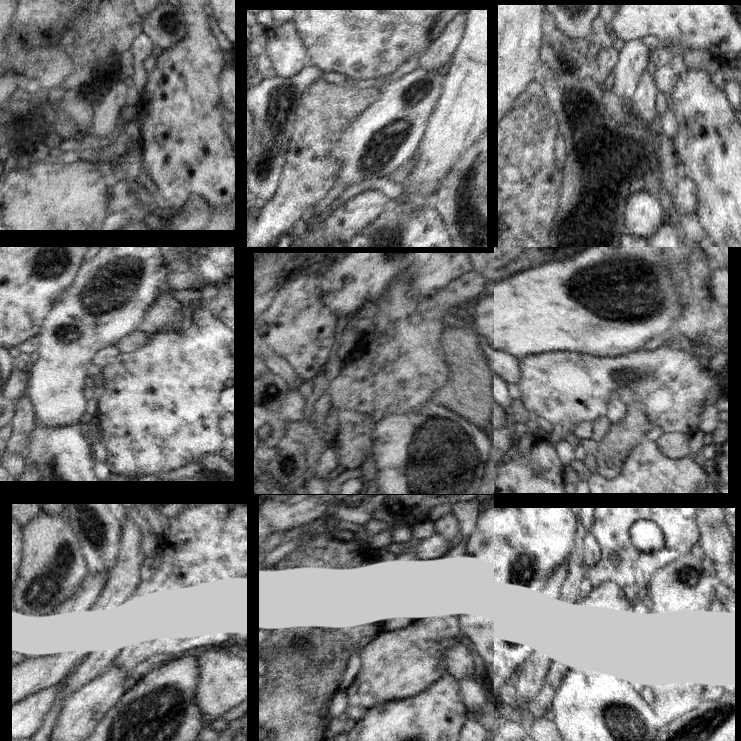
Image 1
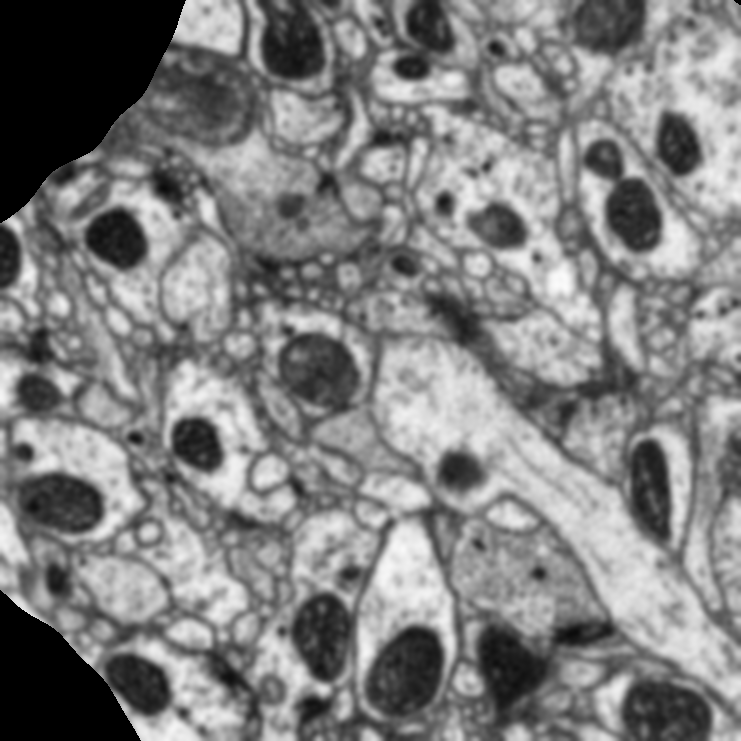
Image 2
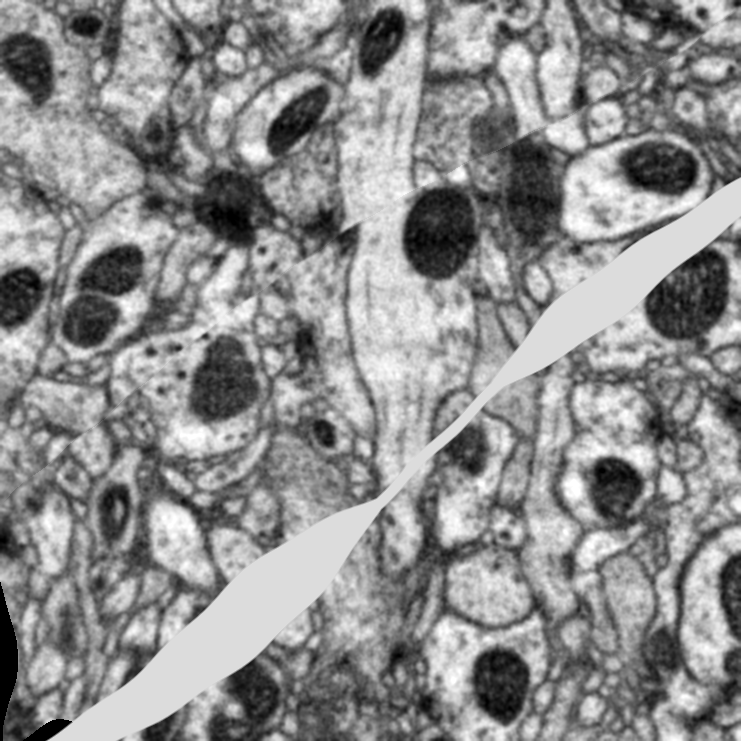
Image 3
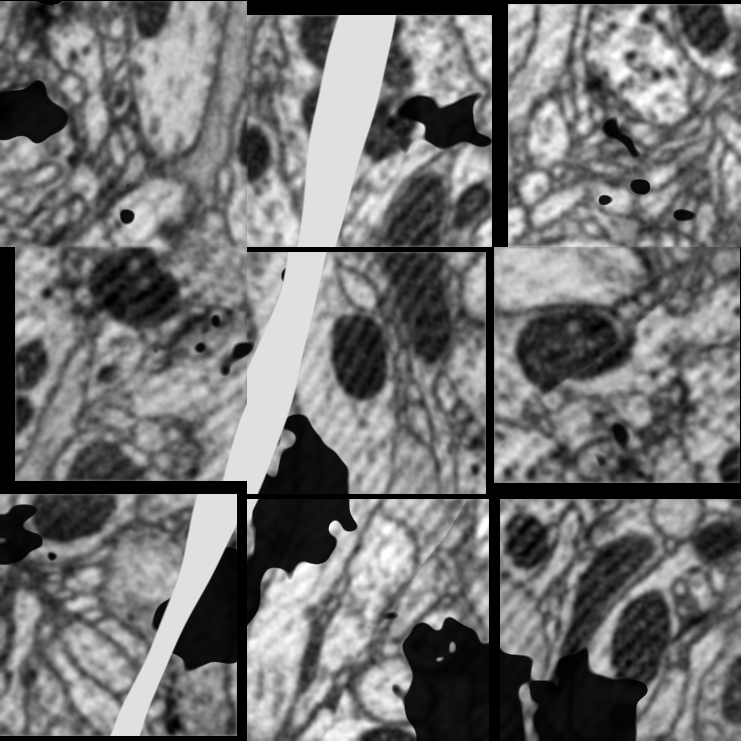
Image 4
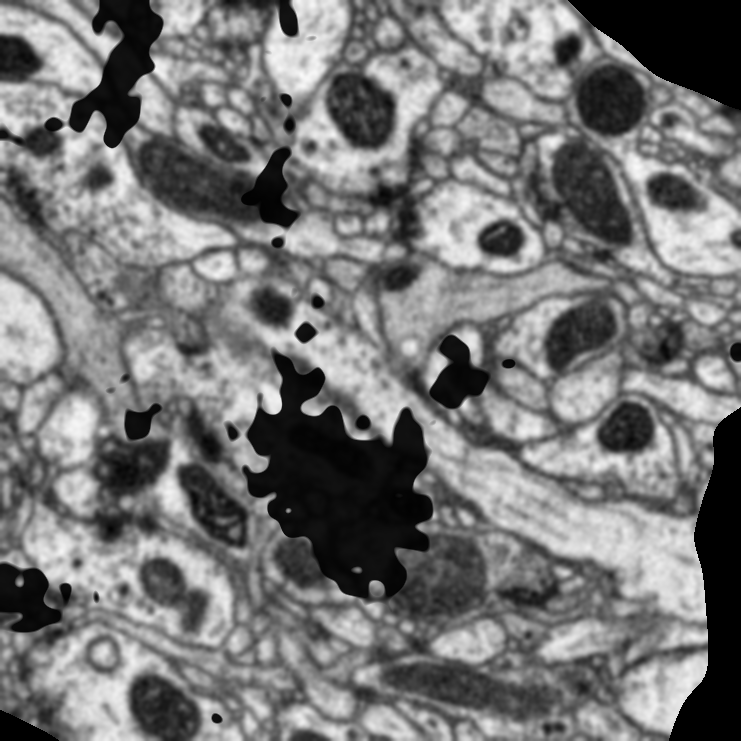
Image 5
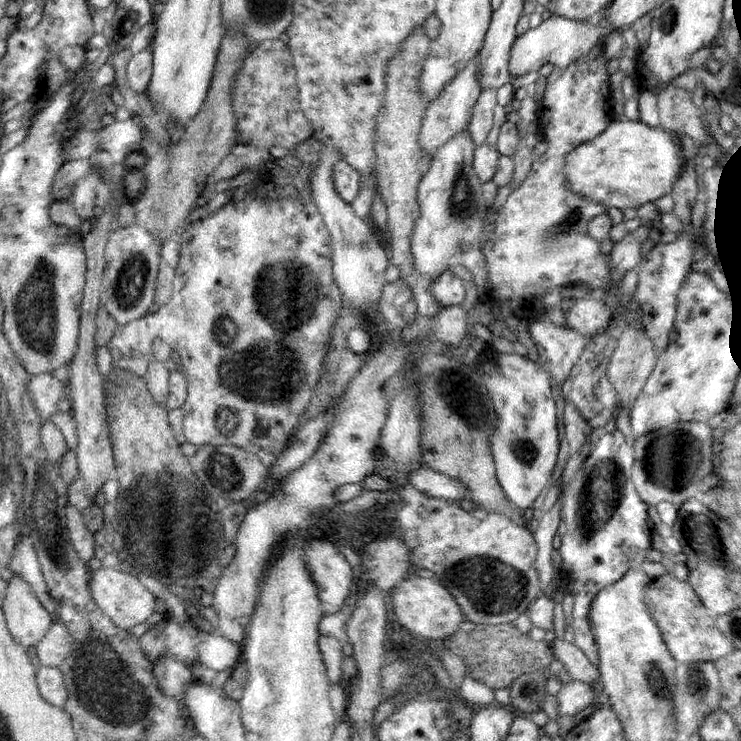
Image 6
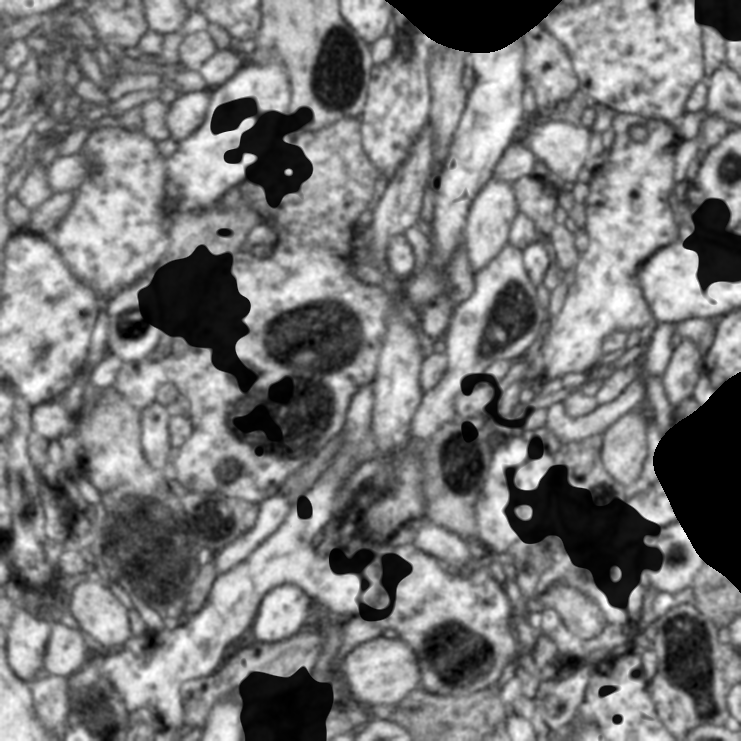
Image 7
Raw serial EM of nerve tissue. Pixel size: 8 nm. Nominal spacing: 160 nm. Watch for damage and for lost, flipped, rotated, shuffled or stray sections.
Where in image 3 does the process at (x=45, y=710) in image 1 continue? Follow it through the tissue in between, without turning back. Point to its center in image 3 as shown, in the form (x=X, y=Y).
(x=124, y=597)

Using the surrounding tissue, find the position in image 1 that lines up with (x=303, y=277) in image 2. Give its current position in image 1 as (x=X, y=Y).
(x=361, y=528)

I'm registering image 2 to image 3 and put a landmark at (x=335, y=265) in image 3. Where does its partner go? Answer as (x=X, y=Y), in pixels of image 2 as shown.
(x=519, y=371)

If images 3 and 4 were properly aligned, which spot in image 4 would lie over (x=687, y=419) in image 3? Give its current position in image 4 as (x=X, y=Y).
(x=588, y=462)

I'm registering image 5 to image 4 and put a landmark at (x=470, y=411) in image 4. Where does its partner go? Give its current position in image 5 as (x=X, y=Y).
(x=376, y=214)

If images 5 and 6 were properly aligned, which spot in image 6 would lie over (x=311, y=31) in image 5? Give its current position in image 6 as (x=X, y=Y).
(x=600, y=171)

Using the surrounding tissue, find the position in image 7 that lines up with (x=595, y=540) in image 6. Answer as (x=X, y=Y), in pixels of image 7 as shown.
(x=577, y=619)

